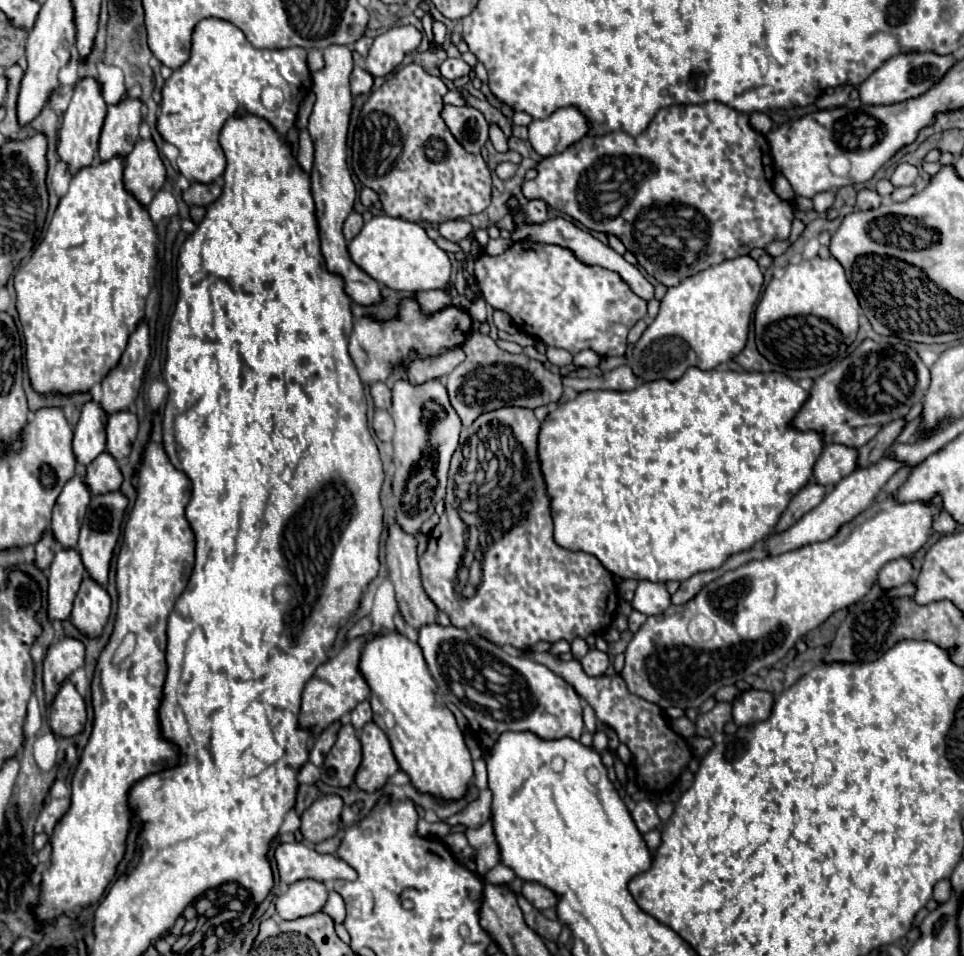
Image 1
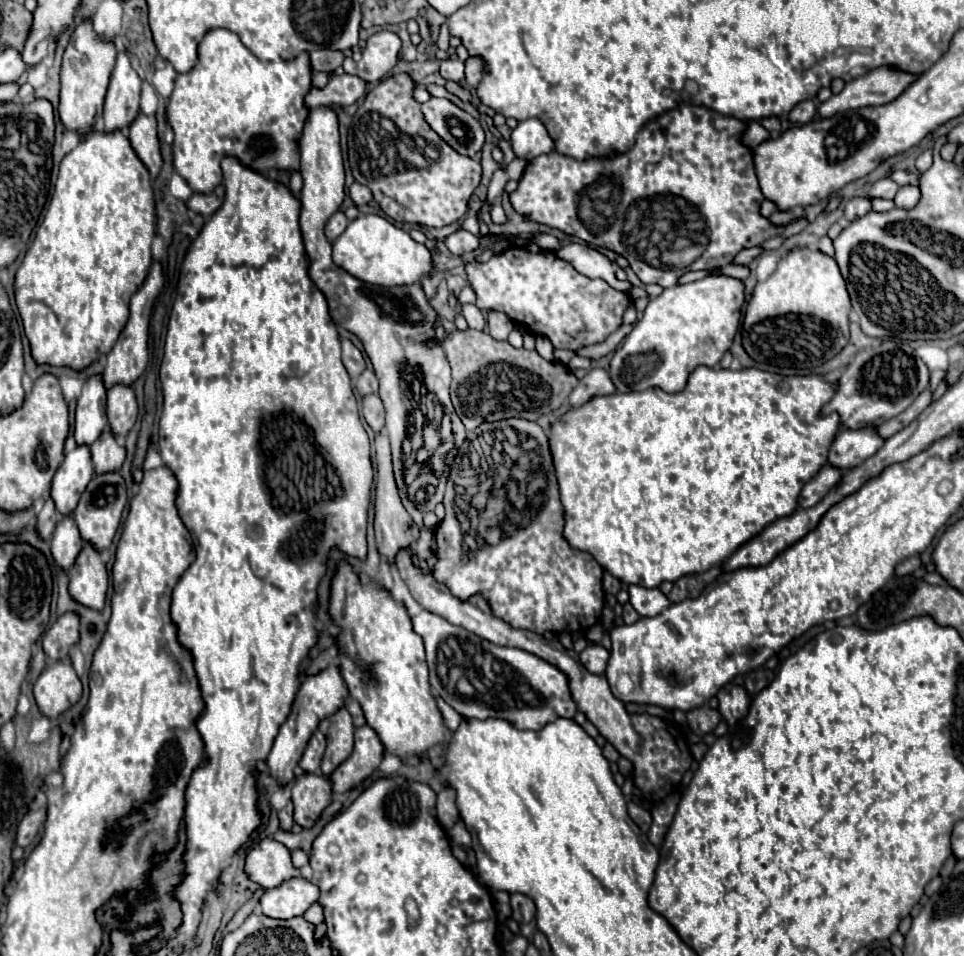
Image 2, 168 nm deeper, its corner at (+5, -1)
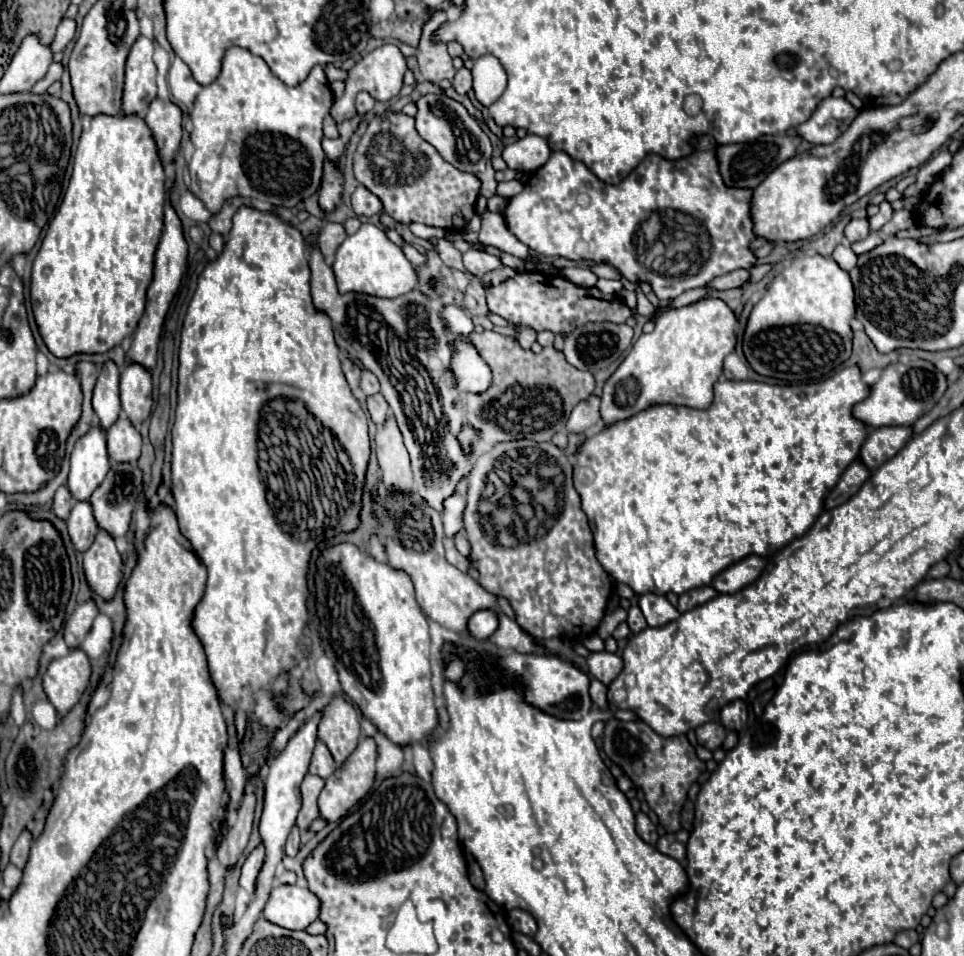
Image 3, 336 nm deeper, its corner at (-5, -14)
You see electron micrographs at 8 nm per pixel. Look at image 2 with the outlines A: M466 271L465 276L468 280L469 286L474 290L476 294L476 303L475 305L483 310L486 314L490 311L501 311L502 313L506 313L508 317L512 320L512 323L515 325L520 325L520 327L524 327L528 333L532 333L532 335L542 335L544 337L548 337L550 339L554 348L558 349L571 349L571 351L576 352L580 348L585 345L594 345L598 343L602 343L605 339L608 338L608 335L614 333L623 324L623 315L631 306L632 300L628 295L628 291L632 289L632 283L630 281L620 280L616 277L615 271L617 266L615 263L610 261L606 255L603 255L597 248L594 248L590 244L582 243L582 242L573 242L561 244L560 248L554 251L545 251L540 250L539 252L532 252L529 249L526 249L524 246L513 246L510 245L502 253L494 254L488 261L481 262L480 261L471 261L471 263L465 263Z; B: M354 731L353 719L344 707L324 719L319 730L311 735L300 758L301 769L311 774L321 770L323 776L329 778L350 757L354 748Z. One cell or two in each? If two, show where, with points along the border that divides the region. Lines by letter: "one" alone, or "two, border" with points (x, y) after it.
A: two, border (551, 252), (569, 262), (579, 272), (591, 278), (601, 278), (612, 287), (627, 294)
B: two, border (319, 729), (325, 737), (326, 743), (320, 761), (321, 769)

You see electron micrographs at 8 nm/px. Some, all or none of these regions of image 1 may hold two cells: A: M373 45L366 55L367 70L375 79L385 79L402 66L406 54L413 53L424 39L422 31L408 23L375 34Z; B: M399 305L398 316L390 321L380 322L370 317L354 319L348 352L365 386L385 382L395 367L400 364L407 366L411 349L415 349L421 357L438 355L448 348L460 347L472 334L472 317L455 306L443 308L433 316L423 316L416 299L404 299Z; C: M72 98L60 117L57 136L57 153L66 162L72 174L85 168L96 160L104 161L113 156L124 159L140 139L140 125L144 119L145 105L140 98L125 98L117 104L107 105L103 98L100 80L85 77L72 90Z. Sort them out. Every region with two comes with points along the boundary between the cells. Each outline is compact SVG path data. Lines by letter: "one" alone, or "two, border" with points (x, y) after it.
A: one
B: one
C: two, border (108, 105), (97, 142), (97, 159)

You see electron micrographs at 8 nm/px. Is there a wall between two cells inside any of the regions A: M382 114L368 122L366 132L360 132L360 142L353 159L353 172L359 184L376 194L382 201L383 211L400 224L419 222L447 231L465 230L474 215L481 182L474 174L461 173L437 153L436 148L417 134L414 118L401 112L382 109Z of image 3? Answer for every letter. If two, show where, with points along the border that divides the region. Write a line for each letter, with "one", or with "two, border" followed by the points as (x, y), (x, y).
A: one

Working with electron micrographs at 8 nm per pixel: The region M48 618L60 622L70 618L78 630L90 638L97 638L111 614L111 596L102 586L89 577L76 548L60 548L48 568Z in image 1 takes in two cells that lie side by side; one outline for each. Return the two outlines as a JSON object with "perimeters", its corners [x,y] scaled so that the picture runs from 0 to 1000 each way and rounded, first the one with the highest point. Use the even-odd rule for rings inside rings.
{"perimeters":[[[[62,573],[50,594],[50,646],[62,651],[73,646],[82,612],[89,596],[79,573]]],[[[88,599],[79,619],[73,647],[81,659],[93,667],[101,667],[115,642],[115,623],[109,615]]]]}

